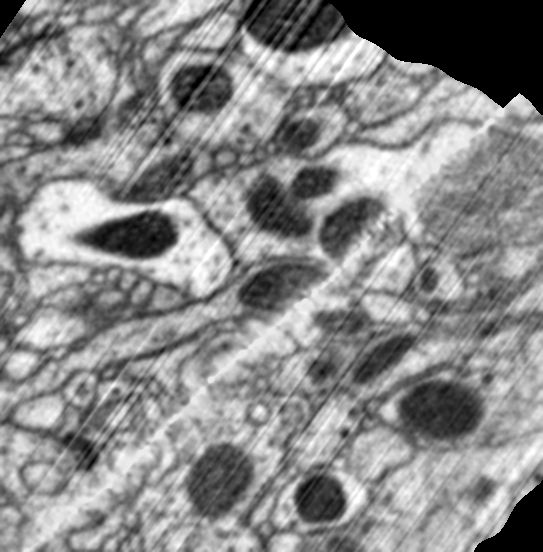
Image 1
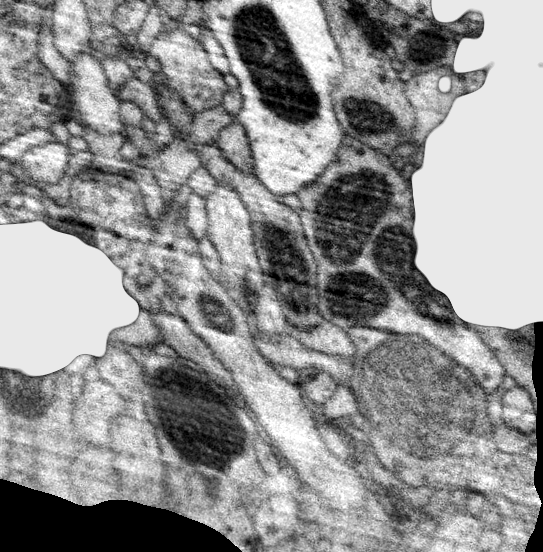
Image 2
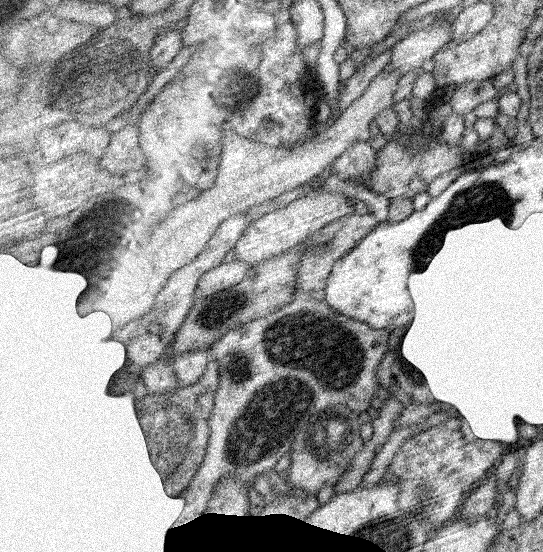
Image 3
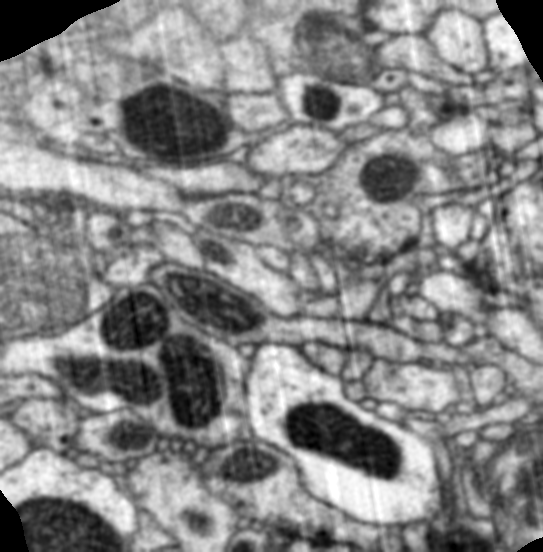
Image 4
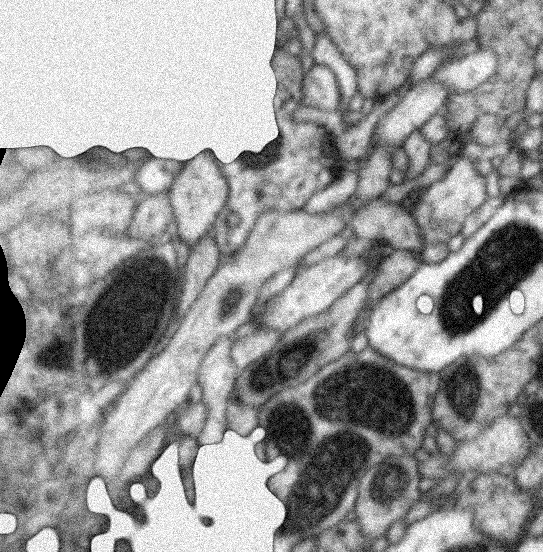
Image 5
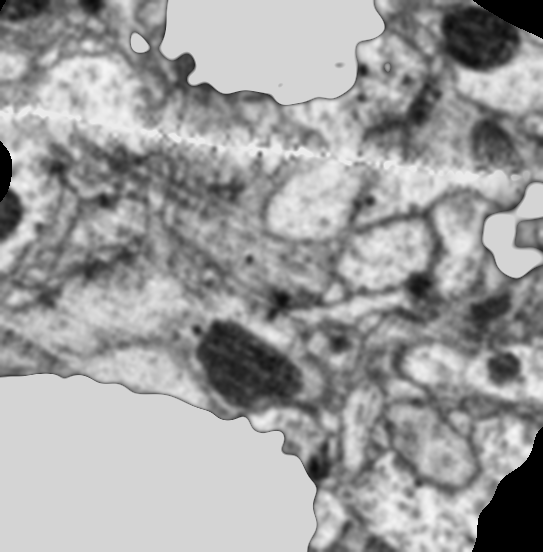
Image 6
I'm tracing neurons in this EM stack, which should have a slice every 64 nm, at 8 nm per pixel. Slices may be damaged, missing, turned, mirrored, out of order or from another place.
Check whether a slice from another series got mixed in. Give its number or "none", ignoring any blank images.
6

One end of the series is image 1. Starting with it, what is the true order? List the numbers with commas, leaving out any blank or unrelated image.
1, 4, 2, 5, 3

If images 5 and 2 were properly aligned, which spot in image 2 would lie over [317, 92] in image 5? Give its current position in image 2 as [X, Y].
[44, 168]

